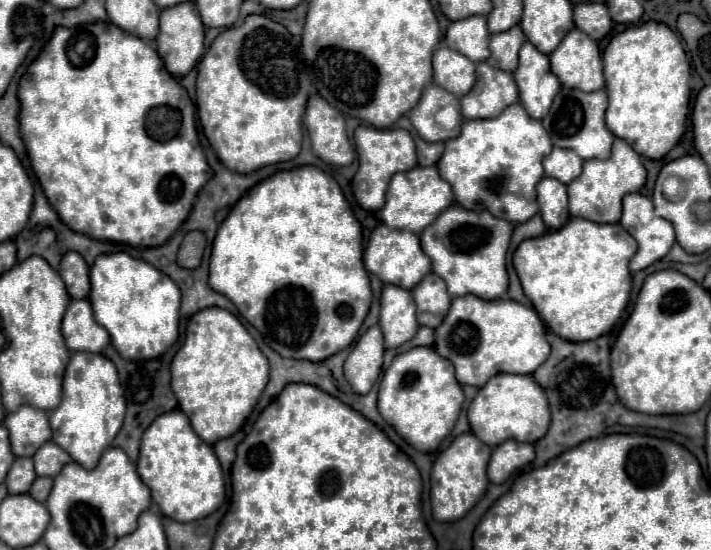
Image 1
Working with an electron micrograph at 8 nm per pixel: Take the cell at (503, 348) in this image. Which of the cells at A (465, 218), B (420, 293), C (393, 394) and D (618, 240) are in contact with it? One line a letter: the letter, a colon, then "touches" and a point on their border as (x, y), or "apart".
A: touches (479, 297)
B: touches (446, 314)
C: touches (451, 364)
D: touches (540, 318)

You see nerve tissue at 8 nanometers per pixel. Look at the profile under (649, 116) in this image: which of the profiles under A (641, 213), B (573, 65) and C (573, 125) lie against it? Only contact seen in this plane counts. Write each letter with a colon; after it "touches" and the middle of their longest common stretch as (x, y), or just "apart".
A: apart
B: touches (603, 71)
C: touches (605, 113)

